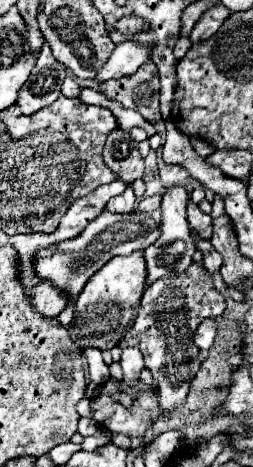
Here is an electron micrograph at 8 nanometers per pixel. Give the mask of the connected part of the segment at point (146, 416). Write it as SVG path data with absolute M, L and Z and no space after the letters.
M108 380L100 394L90 400L94 420L100 426L106 426L108 432L120 432L134 438L144 438L146 432L160 418L160 404L154 390L134 390L132 406L122 406L112 398L114 392L120 392L114 380Z

